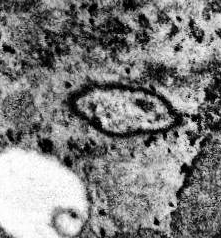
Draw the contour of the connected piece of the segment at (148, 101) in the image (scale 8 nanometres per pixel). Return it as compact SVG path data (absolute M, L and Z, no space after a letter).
M91 85L85 91L77 93L71 105L81 117L95 123L105 133L113 133L113 135L127 135L137 131L163 131L175 123L175 115L169 111L169 107L157 95L141 89L137 91L127 87Z

